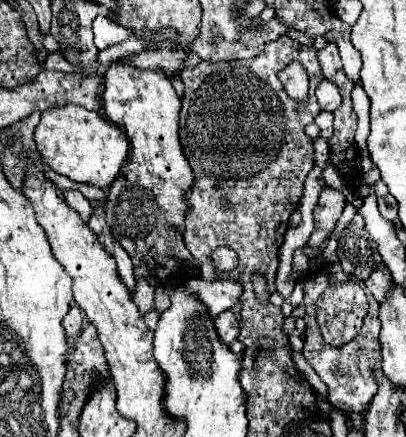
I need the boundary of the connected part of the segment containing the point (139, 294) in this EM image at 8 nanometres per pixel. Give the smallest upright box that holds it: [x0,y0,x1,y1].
[133,268,155,314]

